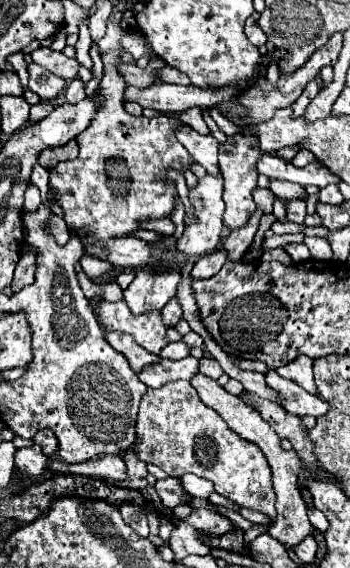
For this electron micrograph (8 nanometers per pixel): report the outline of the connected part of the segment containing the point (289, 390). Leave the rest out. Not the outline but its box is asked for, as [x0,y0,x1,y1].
[266,371,330,417]

